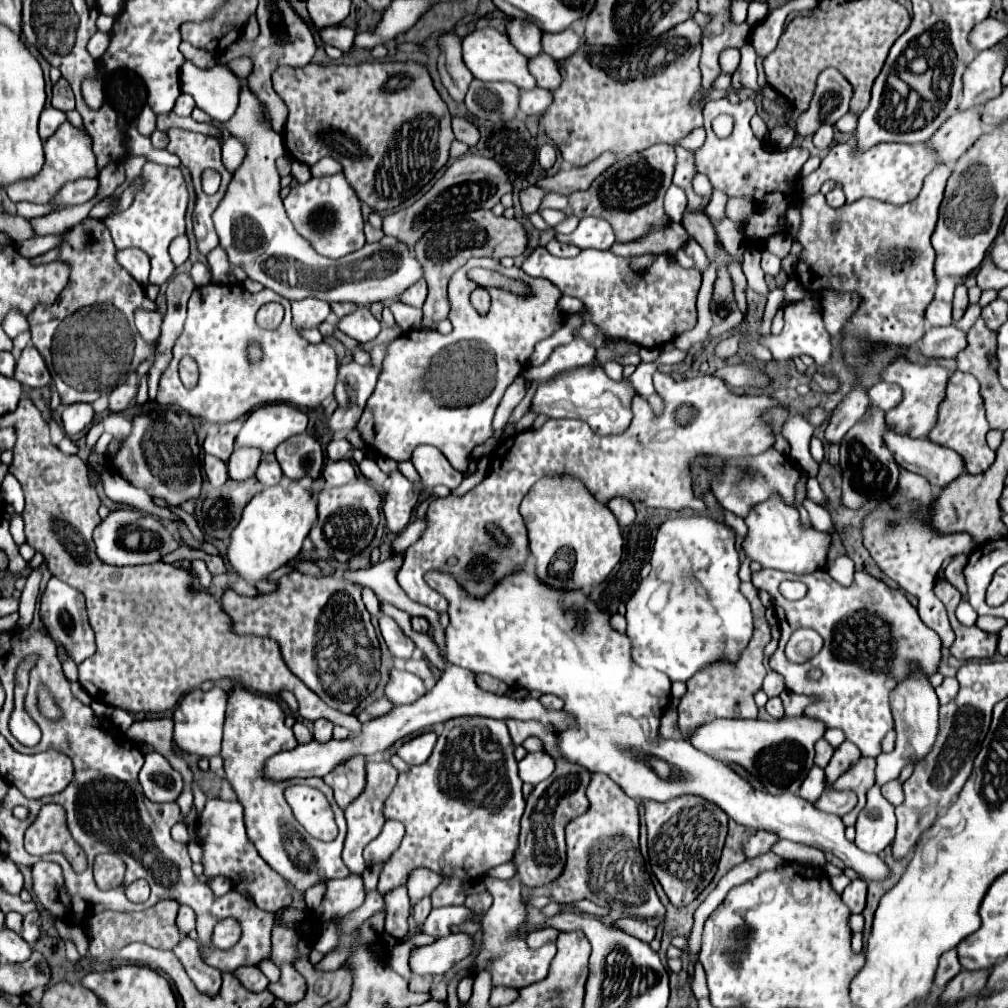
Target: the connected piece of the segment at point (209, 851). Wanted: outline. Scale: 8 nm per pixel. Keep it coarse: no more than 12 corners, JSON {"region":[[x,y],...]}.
{"region":[[206,801],[204,875],[232,879],[256,906],[288,908],[286,881],[246,837],[238,801]]}

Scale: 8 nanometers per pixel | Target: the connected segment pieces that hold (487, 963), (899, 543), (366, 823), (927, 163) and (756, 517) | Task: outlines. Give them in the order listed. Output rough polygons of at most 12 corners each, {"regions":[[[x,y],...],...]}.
{"regions":[[[486,879],[472,975],[528,987],[548,975],[556,945],[530,949],[520,881]],[[900,469],[898,495],[864,521],[876,565],[918,599],[944,647],[954,641],[934,595],[946,557],[968,533],[928,525],[932,487]],[[368,761],[366,789],[344,811],[342,859],[362,875],[362,851],[386,821],[398,771]],[[838,143],[800,197],[834,179],[846,203],[904,205],[938,165],[928,143],[880,143],[860,157]],[[776,495],[746,517],[742,549],[762,567],[824,569],[830,535],[802,531]]]}

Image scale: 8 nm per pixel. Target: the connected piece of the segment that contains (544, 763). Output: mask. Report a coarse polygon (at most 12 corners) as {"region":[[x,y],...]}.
{"region":[[528,753],[520,763],[520,779],[538,785],[554,771],[546,753]]}

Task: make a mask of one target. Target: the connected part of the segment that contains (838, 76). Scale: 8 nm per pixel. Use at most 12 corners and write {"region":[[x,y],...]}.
{"region":[[838,69],[818,75],[800,137],[834,125],[848,111],[852,87]]}

